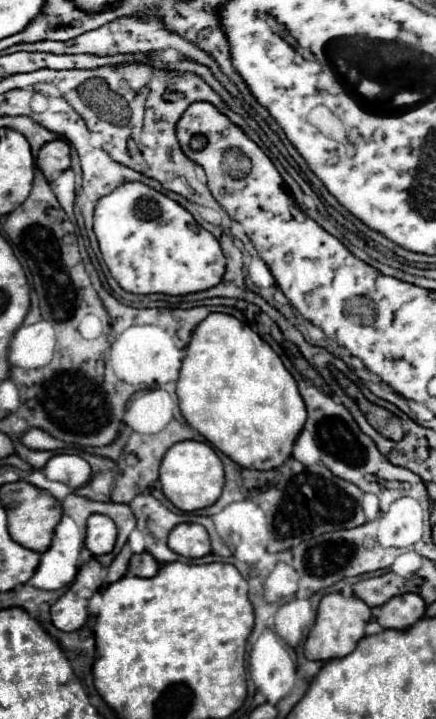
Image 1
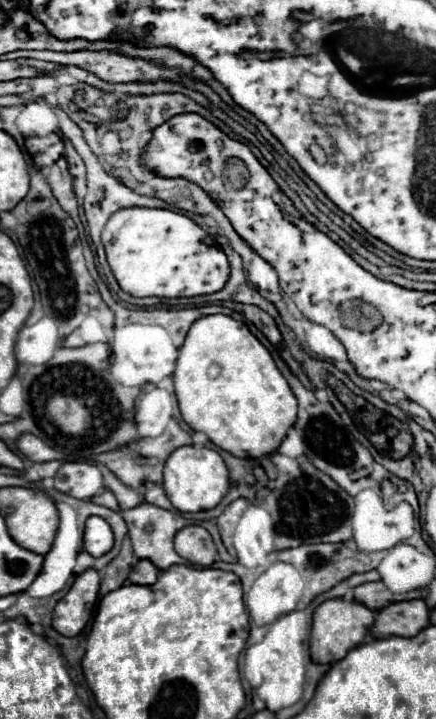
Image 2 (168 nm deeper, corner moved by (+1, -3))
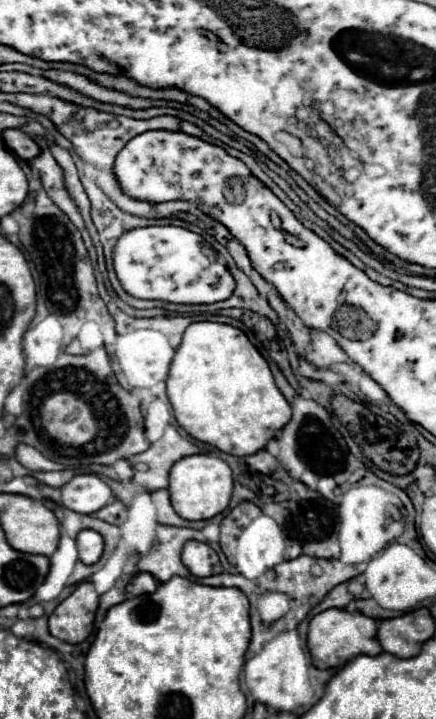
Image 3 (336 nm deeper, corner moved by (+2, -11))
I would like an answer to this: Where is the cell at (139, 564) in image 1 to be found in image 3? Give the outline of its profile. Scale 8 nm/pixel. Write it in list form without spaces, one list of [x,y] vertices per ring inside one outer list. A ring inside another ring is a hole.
[[[138,573],[138,575],[134,575],[134,579],[128,583],[126,591],[128,591],[130,595],[146,595],[146,593],[154,593],[156,587],[158,587],[158,581],[156,581],[152,575],[148,575],[148,573]]]

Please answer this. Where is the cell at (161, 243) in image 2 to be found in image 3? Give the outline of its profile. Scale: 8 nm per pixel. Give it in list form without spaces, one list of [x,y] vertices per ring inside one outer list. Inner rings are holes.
[[[156,225],[126,231],[114,247],[114,271],[126,293],[170,303],[216,303],[228,299],[236,283],[226,265],[212,259],[204,239],[184,227]]]

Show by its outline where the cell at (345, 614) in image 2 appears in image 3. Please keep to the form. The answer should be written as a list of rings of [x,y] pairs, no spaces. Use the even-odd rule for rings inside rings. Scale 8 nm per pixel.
[[[326,609],[312,617],[308,627],[308,651],[312,657],[312,663],[318,669],[332,669],[348,663],[356,655],[380,655],[382,647],[376,639],[378,625],[374,619],[368,619],[366,615],[348,613],[344,609]]]

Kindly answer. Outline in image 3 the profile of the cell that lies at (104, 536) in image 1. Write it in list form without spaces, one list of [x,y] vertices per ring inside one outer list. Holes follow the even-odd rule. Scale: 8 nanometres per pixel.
[[[84,529],[78,533],[76,537],[76,547],[78,547],[78,555],[80,561],[86,565],[92,565],[100,559],[100,555],[104,553],[104,541],[102,535],[92,531],[92,529]]]

